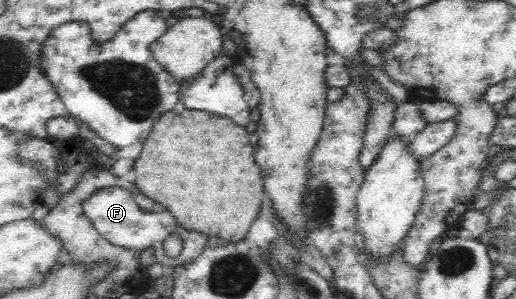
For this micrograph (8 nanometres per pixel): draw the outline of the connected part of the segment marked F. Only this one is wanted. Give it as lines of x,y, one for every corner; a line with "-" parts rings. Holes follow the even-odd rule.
118,187
105,188
88,197
80,209
93,222
95,229
101,238
107,240
116,248
123,248
140,254
145,249
153,249
155,262
160,264
163,273
169,275
172,269
177,266
186,266
194,262
200,253
203,253
207,240
210,238
204,233
189,231
181,227
175,218
165,209
158,207
155,212
147,213
143,211
133,199
133,194
-
171,233
176,233
183,240
183,251
177,259
167,258
163,250
163,242

